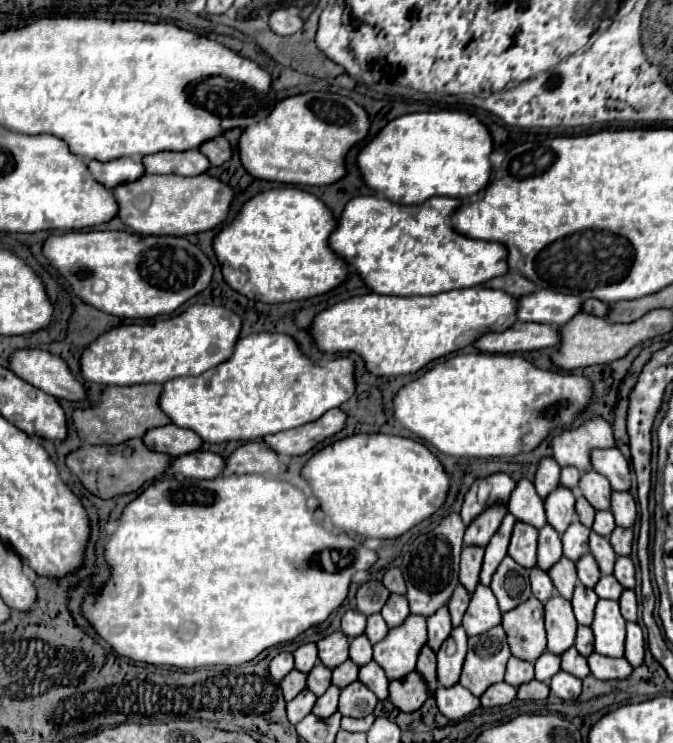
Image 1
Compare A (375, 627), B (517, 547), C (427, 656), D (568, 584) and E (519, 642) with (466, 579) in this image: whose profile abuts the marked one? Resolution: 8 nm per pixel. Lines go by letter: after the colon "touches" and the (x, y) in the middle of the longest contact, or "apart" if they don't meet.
A: apart
B: apart
C: apart
D: apart
E: apart

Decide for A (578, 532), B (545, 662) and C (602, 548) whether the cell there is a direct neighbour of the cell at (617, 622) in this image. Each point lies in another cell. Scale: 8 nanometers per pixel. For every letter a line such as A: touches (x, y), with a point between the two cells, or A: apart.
A: apart
B: apart
C: apart

